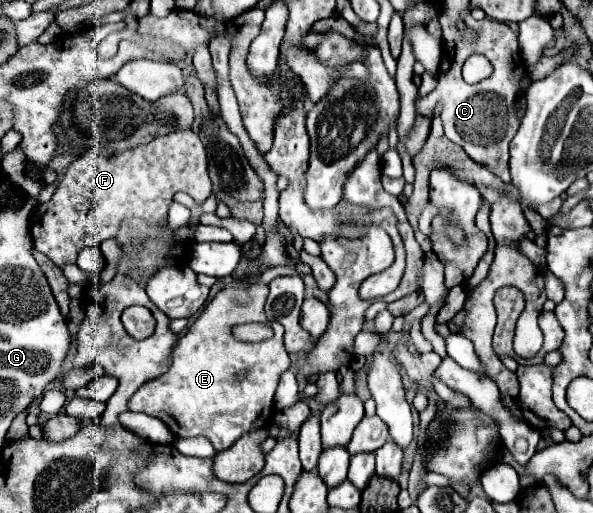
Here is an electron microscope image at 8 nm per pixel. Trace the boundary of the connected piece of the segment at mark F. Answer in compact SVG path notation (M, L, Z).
M192 130L156 136L148 144L140 144L136 148L120 152L118 156L102 156L100 150L94 148L68 166L68 172L64 180L58 184L48 206L42 204L36 208L34 220L30 224L34 248L46 254L56 266L68 262L74 264L78 250L82 250L84 246L100 246L100 242L114 238L120 220L124 218L140 216L144 220L164 220L168 216L168 206L172 202L172 196L180 190L188 192L198 202L198 206L202 206L206 198L212 194L210 178L206 172L206 150L198 134L194 134Z

